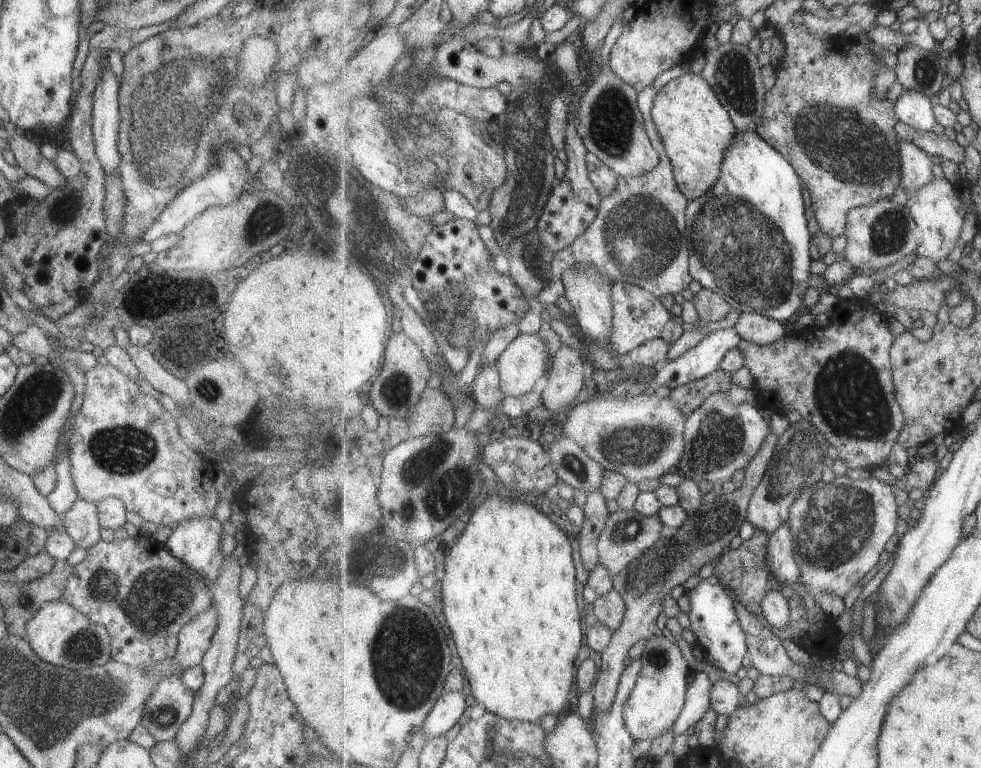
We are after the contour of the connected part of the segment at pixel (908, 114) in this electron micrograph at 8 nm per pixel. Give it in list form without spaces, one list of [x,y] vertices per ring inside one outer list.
[[[905,90],[896,104],[901,121],[915,130],[931,132],[939,124],[934,104],[926,94]]]

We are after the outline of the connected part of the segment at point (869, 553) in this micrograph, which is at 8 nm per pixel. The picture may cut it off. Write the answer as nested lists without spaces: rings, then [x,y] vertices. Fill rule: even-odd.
[[[848,476],[836,478],[832,483],[814,484],[792,506],[791,522],[797,536],[797,560],[803,571],[801,582],[798,586],[806,585],[811,596],[817,598],[819,593],[829,591],[845,597],[852,588],[867,581],[878,566],[890,538],[898,532],[900,524],[900,504],[896,485],[888,484],[878,478],[867,480],[854,480]]]

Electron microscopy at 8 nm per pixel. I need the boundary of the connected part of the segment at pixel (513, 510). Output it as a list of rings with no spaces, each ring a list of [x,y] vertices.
[[[490,496],[480,506],[464,538],[448,554],[444,600],[477,703],[483,703],[489,713],[501,718],[540,725],[544,716],[560,716],[572,704],[572,690],[579,676],[578,656],[586,644],[586,626],[580,614],[582,599],[578,598],[572,540],[531,501],[528,504],[519,498],[501,500]]]

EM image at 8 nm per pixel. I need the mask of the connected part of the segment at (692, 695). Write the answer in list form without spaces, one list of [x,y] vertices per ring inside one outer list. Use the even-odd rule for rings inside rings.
[[[704,672],[696,673],[690,688],[688,689],[688,698],[682,717],[676,722],[676,737],[686,736],[690,726],[696,726],[700,723],[712,706],[711,692],[712,684],[710,678]]]

